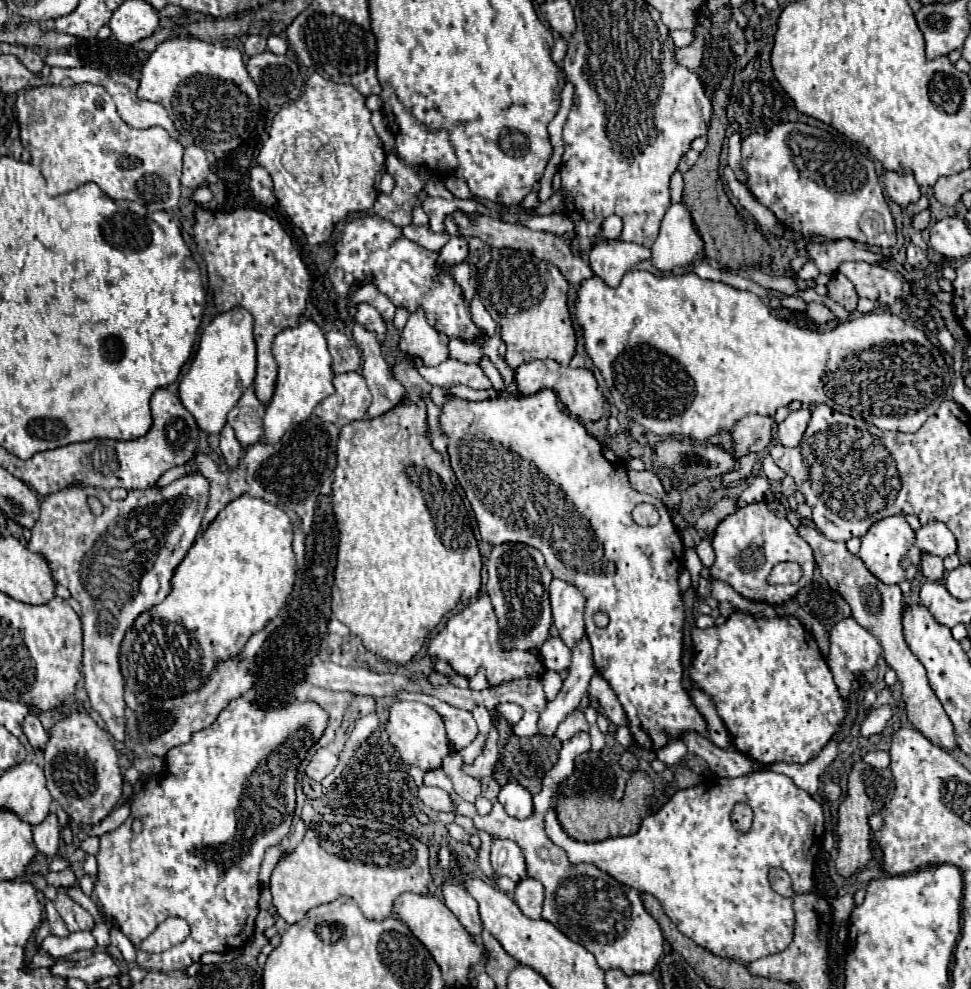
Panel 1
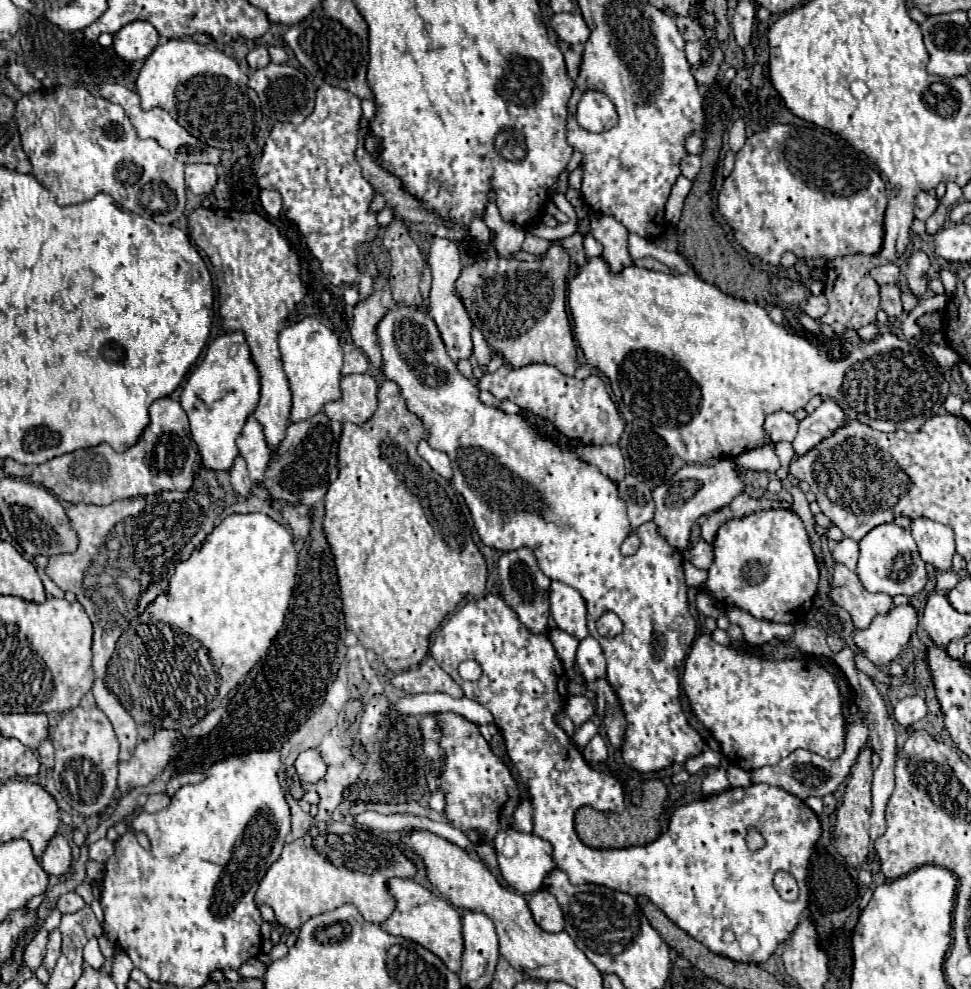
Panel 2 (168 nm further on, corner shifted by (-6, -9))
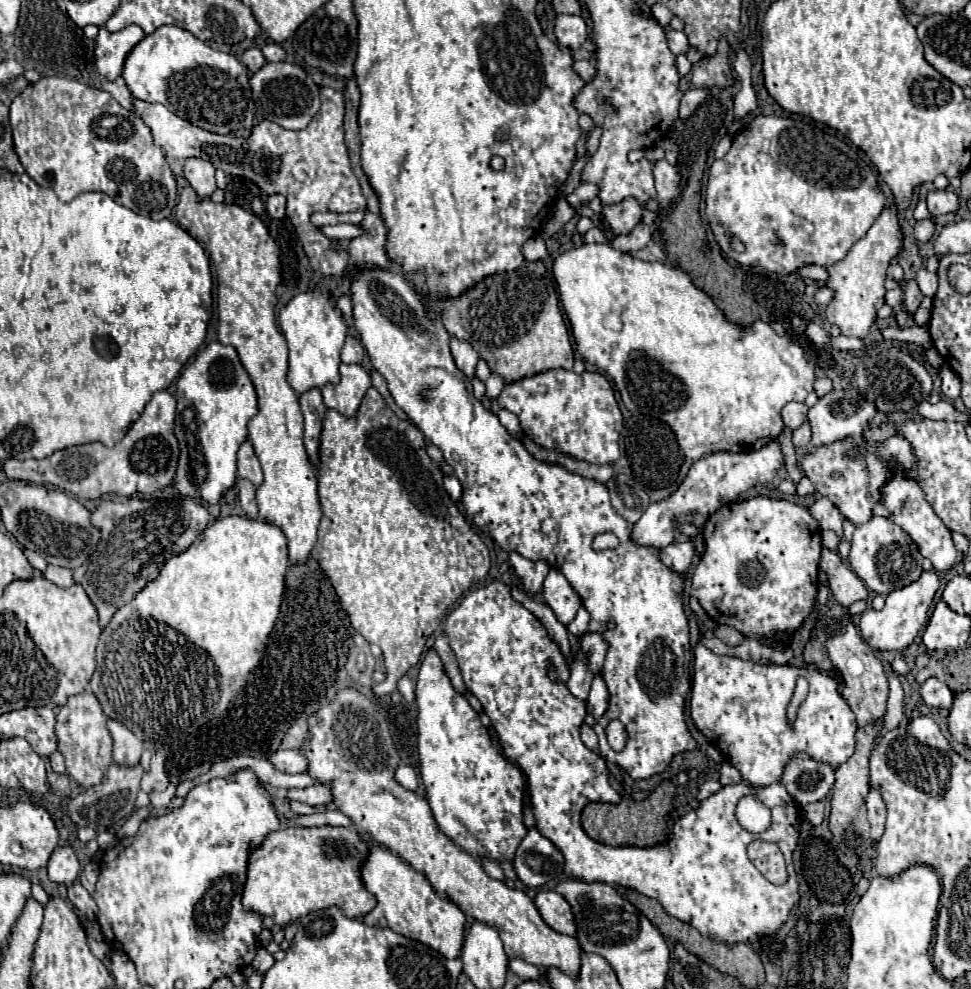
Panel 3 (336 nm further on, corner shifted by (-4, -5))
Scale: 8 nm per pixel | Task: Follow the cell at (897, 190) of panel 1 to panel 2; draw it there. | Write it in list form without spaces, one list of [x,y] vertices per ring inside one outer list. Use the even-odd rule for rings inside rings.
[[[920,191],[914,199],[914,217],[920,219],[920,221],[926,221],[938,207],[938,199],[934,193],[926,193],[926,191]]]

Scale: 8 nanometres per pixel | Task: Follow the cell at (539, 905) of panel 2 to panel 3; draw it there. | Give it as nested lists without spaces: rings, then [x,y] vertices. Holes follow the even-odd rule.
[[[546,891],[546,893],[538,893],[538,897],[534,899],[542,919],[558,933],[564,935],[576,935],[576,927],[574,927],[574,913],[570,903],[556,891]]]

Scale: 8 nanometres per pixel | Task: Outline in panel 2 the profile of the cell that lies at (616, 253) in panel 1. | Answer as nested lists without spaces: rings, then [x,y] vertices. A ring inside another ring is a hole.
[[[592,217],[590,219],[590,235],[602,243],[604,253],[602,259],[608,263],[610,271],[622,271],[628,265],[634,265],[634,259],[628,253],[628,231],[614,217]]]

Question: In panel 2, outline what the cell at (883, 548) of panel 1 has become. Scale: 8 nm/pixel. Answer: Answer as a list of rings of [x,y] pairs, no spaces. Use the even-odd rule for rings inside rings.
[[[896,523],[878,525],[860,541],[860,559],[858,559],[856,573],[868,591],[886,593],[890,597],[902,593],[912,597],[920,593],[928,581],[928,573],[924,569],[924,561],[918,555],[916,541],[912,539],[908,529]]]

